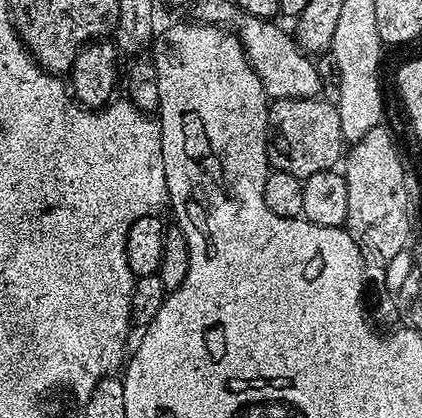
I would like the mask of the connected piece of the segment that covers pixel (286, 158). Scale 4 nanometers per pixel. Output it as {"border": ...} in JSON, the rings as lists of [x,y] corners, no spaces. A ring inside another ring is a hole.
{"border":[[[306,97],[305,99],[281,99],[270,102],[269,161],[278,172],[288,173],[302,179],[309,175],[317,175],[317,171],[336,168],[344,160],[345,142],[341,131],[341,115],[338,104],[334,100],[323,100],[319,97]]]}

